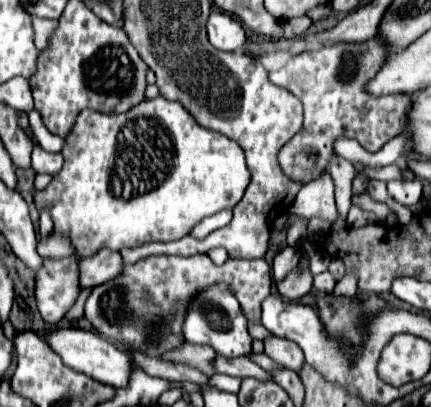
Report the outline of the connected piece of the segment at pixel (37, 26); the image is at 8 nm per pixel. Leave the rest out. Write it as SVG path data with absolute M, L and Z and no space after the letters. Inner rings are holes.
M31 16L31 20L33 20L33 30L35 30L35 46L43 50L47 46L49 36L53 34L57 26L57 20L39 20L37 16Z

